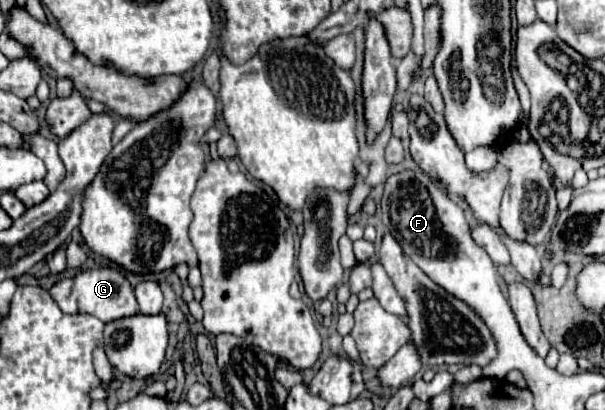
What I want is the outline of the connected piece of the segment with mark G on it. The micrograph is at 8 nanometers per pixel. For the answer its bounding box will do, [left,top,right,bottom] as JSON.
[47,266,139,322]

